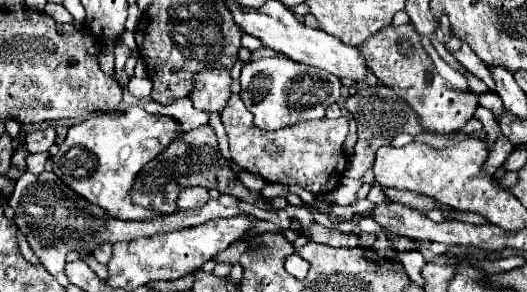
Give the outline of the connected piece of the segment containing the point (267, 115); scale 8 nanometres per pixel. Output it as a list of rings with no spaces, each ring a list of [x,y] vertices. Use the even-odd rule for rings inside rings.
[[[282,54],[246,62],[242,68],[240,84],[242,84],[240,96],[246,108],[254,114],[256,126],[264,130],[278,130],[284,126],[292,126],[296,122],[324,118],[326,106],[338,102],[342,96],[340,78],[324,74],[324,70],[316,66],[294,62]]]

